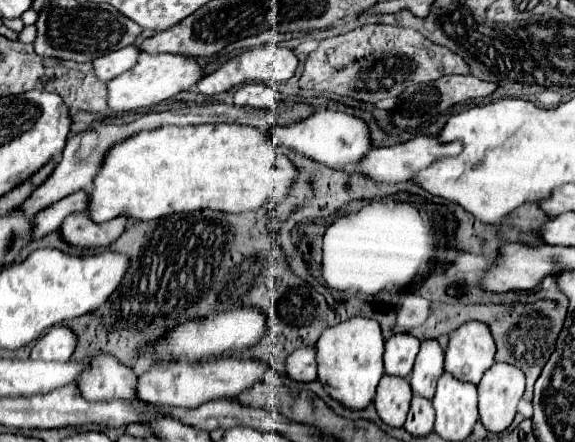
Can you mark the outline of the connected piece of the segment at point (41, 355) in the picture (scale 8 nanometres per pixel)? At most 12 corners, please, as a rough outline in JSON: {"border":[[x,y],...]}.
{"border":[[51,327],[31,349],[31,359],[65,363],[75,351],[75,333]]}

